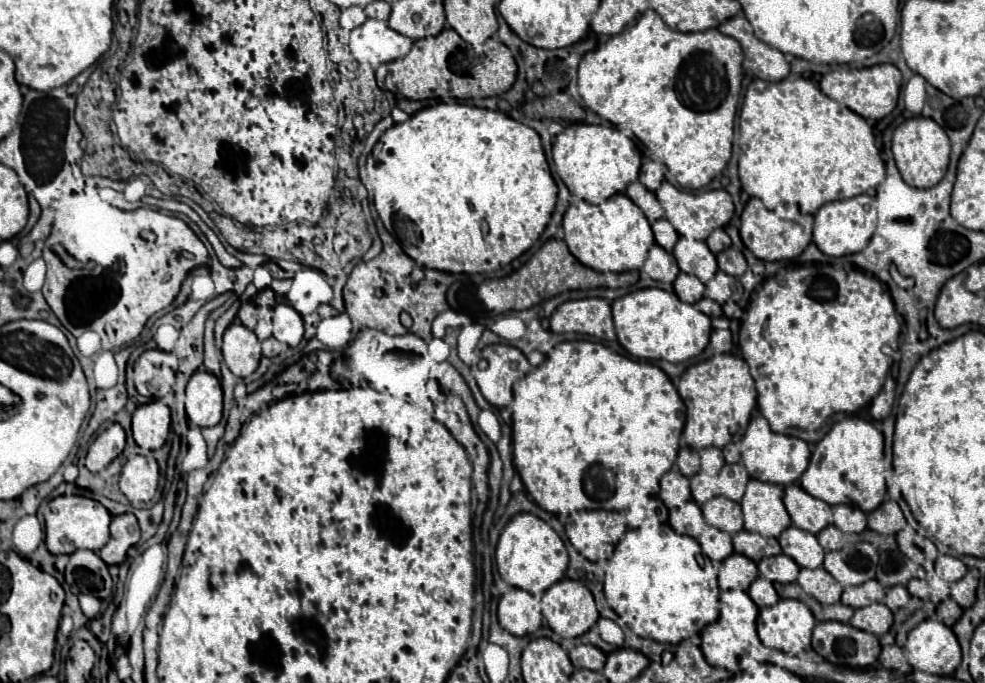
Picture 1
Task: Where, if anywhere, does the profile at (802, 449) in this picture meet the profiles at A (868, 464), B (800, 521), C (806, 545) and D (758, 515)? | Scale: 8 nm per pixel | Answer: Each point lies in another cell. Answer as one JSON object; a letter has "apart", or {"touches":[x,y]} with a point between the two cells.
{"A":{"touches":[808,463]},"B":{"touches":[790,484]},"C":"apart","D":{"touches":[772,483]}}

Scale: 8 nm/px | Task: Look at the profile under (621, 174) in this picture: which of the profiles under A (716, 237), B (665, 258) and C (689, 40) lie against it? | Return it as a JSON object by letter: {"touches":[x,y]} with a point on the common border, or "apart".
{"A":"apart","B":"apart","C":{"touches":[632,142]}}

